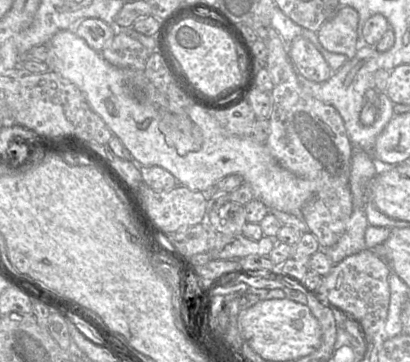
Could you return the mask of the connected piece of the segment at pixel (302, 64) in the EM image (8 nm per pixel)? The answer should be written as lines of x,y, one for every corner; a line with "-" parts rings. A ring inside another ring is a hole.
298,36
292,41
289,58
296,71
310,81
324,82
333,73
316,47
302,36

